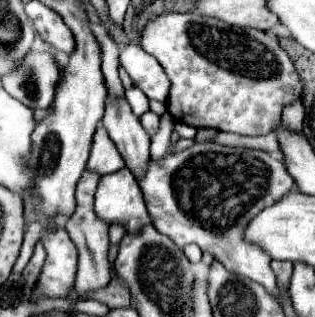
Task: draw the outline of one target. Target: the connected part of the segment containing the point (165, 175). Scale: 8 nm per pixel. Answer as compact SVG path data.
M214 142L194 144L188 150L166 154L160 160L150 158L138 184L154 228L160 234L168 236L180 248L198 244L202 252L212 254L226 270L262 284L272 296L280 298L270 266L271 257L258 244L244 238L248 222L262 208L282 200L294 184L280 160L270 158L262 150L230 148Z

